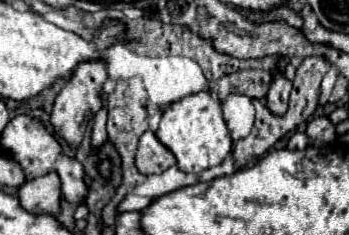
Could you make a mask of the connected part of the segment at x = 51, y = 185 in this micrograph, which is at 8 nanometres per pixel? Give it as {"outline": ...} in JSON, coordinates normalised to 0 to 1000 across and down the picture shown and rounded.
{"outline":[[[138,736],[126,753],[63,779],[46,830],[57,872],[86,906],[172,906],[172,762],[160,736]]]}

